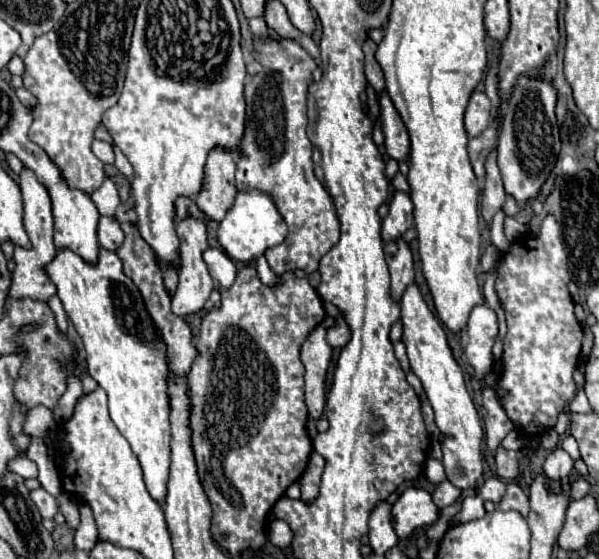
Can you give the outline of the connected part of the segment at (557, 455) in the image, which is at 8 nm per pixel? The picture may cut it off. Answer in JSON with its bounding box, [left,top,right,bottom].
[544,446,574,480]

